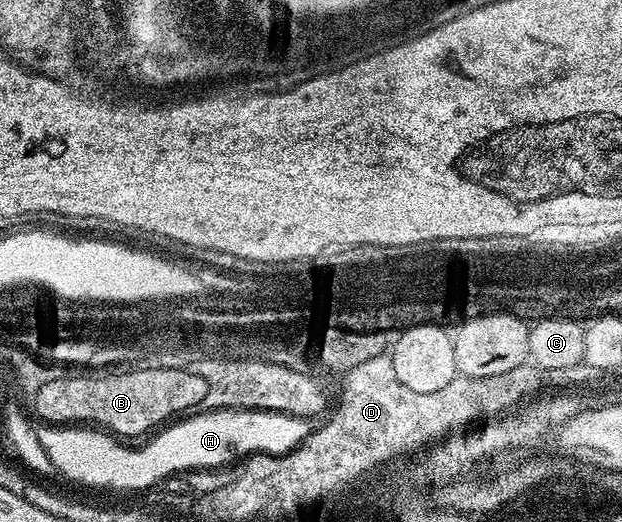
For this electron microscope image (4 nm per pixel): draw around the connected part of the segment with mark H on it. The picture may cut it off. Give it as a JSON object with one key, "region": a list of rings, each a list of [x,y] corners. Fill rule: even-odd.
{"region":[[[215,409],[197,413],[189,416],[194,418],[186,417],[166,425],[158,438],[150,437],[149,443],[138,450],[133,450],[124,441],[115,446],[117,438],[101,428],[82,428],[78,425],[73,431],[62,431],[58,425],[45,424],[40,427],[39,433],[43,448],[55,464],[58,475],[66,474],[71,481],[82,482],[85,486],[148,491],[161,478],[178,472],[225,468],[232,458],[240,460],[251,454],[285,454],[301,445],[311,429],[308,418],[270,410]]]}

